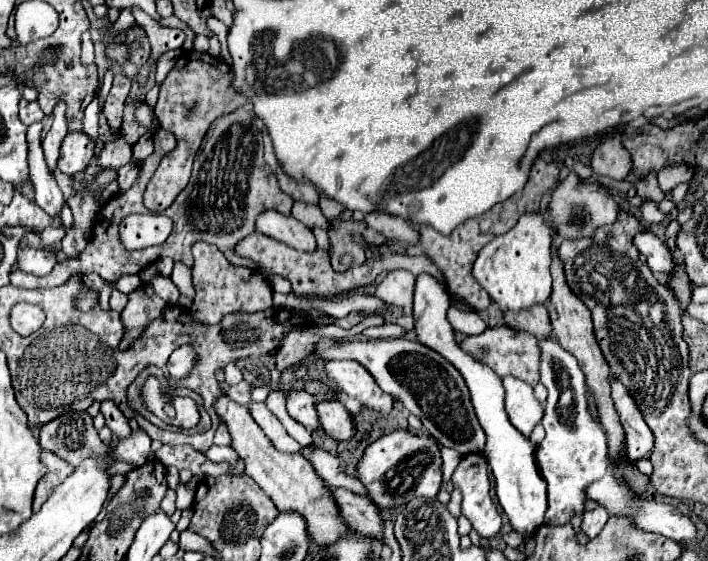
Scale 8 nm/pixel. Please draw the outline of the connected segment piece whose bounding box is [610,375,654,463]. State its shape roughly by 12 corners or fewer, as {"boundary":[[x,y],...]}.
{"boundary":[[620,379],[610,397],[624,429],[624,459],[638,461],[654,447],[652,429]]}

